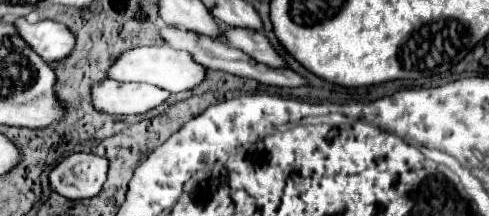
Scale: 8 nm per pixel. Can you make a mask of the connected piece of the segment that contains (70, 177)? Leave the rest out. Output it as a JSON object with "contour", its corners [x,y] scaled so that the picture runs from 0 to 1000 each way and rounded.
{"contour":[[[155,704],[131,731],[102,796],[102,861],[110,889],[143,926],[188,917],[209,880],[217,806],[221,806],[217,731]]]}

